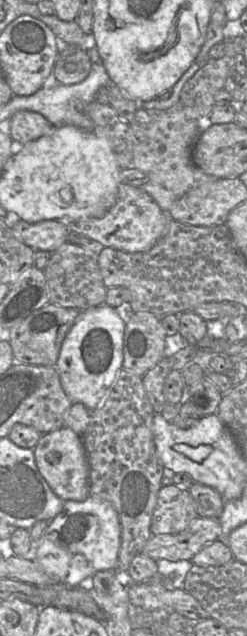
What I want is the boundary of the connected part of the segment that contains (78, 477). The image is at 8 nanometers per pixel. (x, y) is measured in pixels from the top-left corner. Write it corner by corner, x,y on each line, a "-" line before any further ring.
62,427
42,434
33,451
39,472
60,499
83,501
90,496
90,466
81,435

